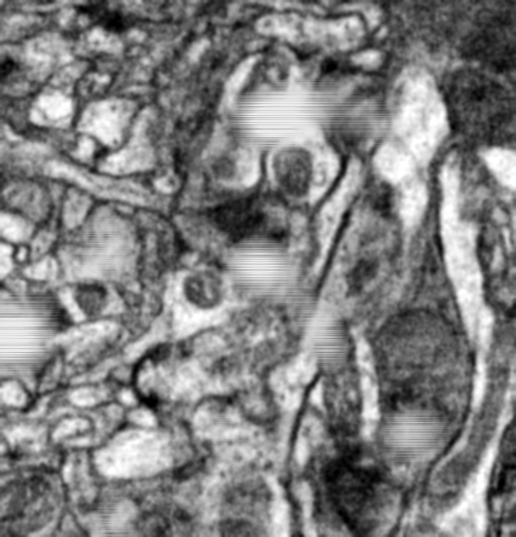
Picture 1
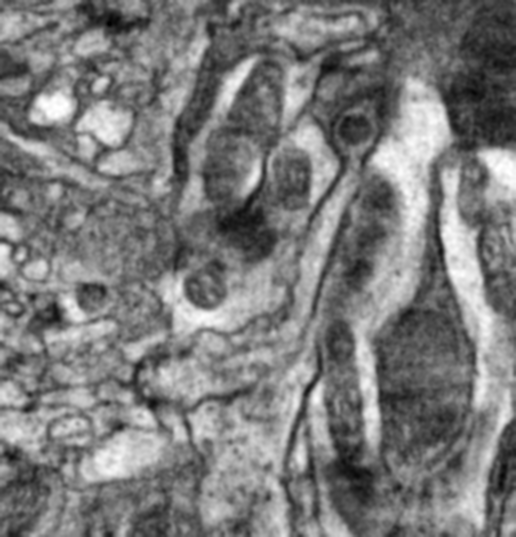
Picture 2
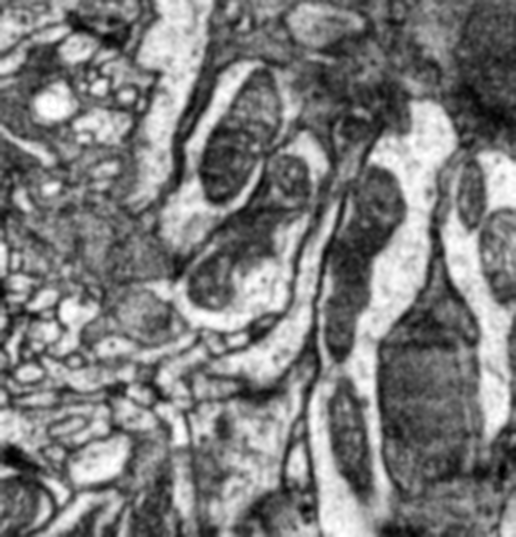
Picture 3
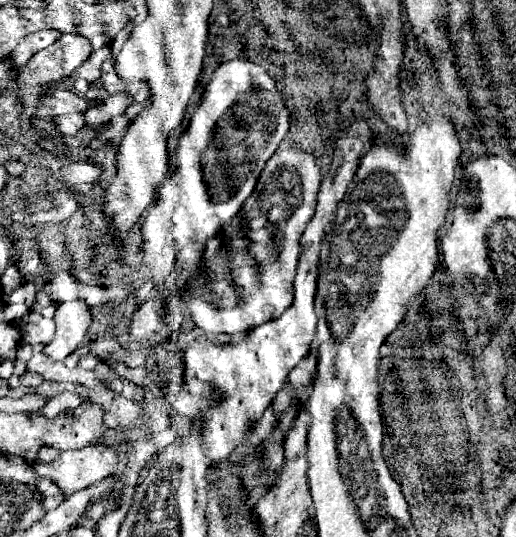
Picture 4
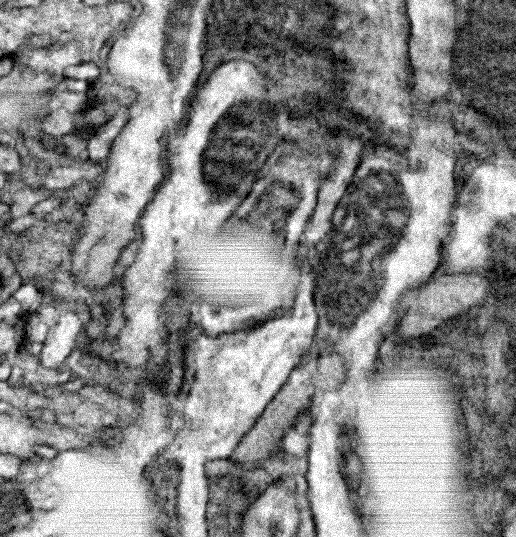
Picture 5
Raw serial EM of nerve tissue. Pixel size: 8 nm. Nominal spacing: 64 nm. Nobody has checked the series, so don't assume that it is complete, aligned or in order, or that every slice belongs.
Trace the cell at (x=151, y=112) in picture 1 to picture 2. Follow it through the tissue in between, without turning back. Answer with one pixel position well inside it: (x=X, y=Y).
(x=124, y=162)

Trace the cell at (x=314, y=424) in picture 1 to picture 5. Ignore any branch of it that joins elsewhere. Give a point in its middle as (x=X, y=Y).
(x=273, y=519)

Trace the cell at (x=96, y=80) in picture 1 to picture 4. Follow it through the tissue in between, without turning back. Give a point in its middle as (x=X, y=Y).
(x=96, y=92)

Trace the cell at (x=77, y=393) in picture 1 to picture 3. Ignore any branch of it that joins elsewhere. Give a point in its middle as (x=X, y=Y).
(x=44, y=399)

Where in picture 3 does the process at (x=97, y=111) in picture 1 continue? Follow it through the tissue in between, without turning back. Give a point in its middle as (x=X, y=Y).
(x=110, y=125)

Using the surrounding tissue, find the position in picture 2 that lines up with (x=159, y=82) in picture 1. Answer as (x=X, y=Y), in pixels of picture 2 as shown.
(x=159, y=82)

